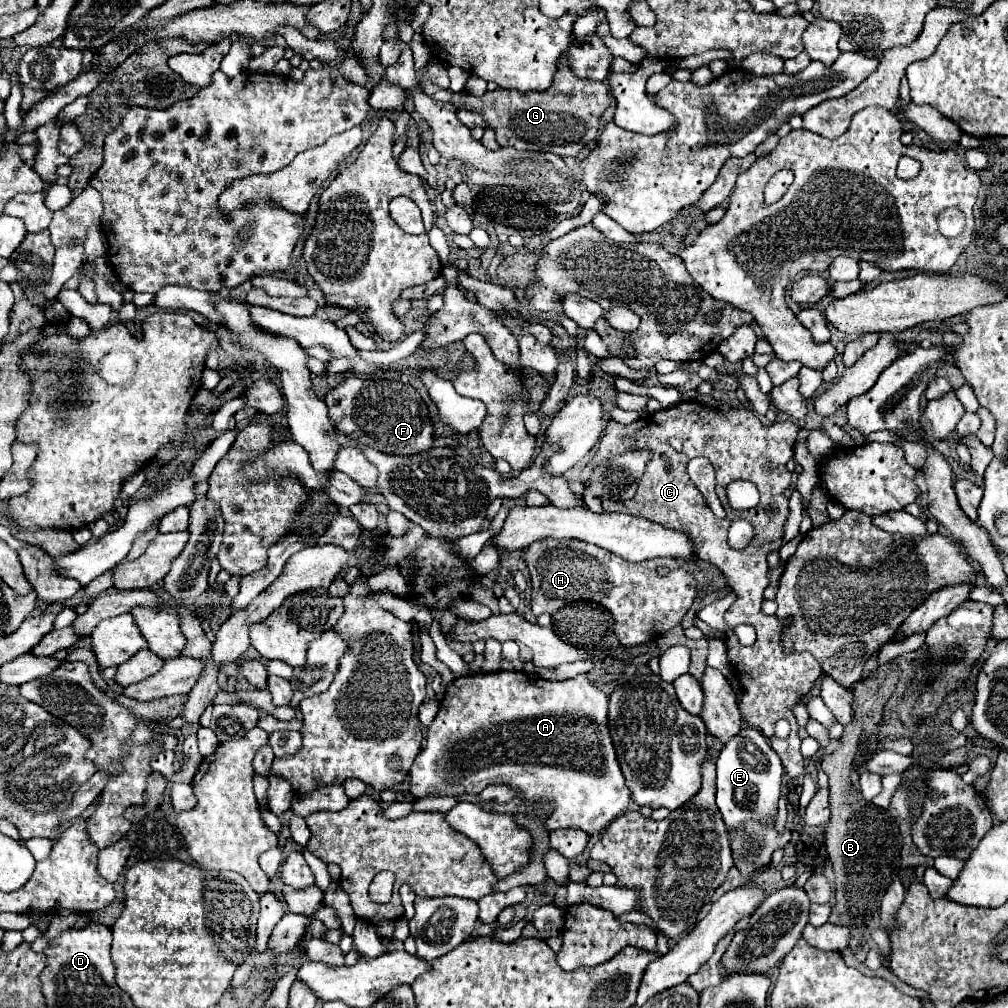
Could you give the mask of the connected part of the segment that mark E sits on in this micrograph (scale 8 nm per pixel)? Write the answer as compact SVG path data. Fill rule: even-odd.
M741 728L729 744L723 746L717 758L717 808L729 828L741 828L749 818L761 818L765 826L777 816L777 802L781 796L783 766L757 728Z

